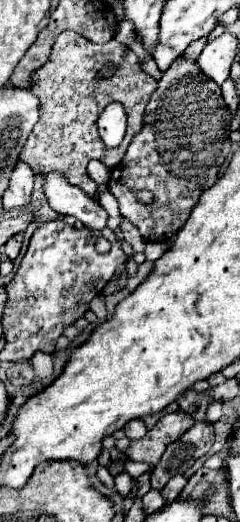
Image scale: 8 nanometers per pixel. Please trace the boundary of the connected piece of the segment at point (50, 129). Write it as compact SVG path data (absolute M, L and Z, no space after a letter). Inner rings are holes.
M73 31L61 33L53 45L49 61L33 75L31 91L41 99L41 119L27 137L19 159L29 163L29 167L41 175L61 171L65 173L71 185L77 185L87 195L95 197L97 183L89 179L87 163L91 159L97 159L107 167L115 167L121 163L123 153L127 151L133 135L141 131L143 111L155 87L157 81L151 79L151 75L143 73L137 55L133 51L127 51L127 47L119 41L111 39L105 45L95 45ZM105 65L117 65L119 71L111 79L97 79L99 69L103 69ZM113 101L119 101L127 113L127 133L121 145L115 149L107 147L99 139L97 131L99 115Z

